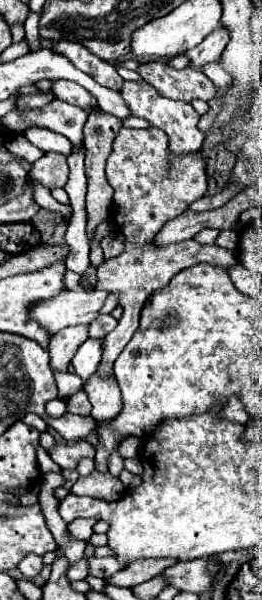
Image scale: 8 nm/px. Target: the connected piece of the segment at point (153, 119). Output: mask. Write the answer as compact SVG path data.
M145 80L141 82L123 82L121 88L121 96L127 104L127 108L131 110L131 116L139 116L143 120L147 120L151 126L161 128L167 136L169 136L169 152L173 156L179 154L189 154L189 152L197 152L203 144L203 134L197 128L199 122L199 114L193 110L191 104L187 102L179 102L179 100L171 100L167 96L163 96L159 90L155 90L151 84L147 84Z

